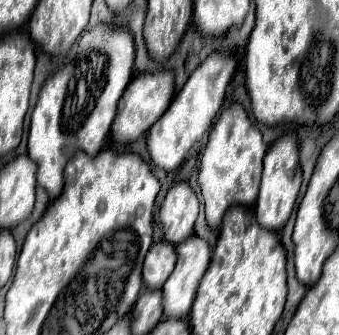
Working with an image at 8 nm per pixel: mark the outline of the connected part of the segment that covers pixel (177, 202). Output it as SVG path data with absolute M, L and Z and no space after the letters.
M187 181L175 183L161 205L159 217L163 223L165 239L173 245L185 241L185 237L193 235L193 223L199 213L199 199Z

